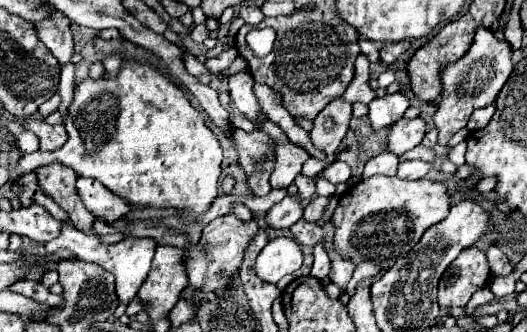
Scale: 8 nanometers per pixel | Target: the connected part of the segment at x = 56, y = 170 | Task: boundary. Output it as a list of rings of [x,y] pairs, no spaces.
[[[50,163],[50,165],[44,165],[44,167],[38,167],[36,169],[36,175],[38,175],[38,185],[40,189],[52,197],[72,219],[74,227],[80,229],[84,235],[94,235],[98,237],[102,243],[116,243],[120,241],[124,235],[98,235],[94,231],[94,215],[86,211],[86,207],[82,205],[82,201],[78,199],[76,195],[76,173],[62,165],[62,163]]]

